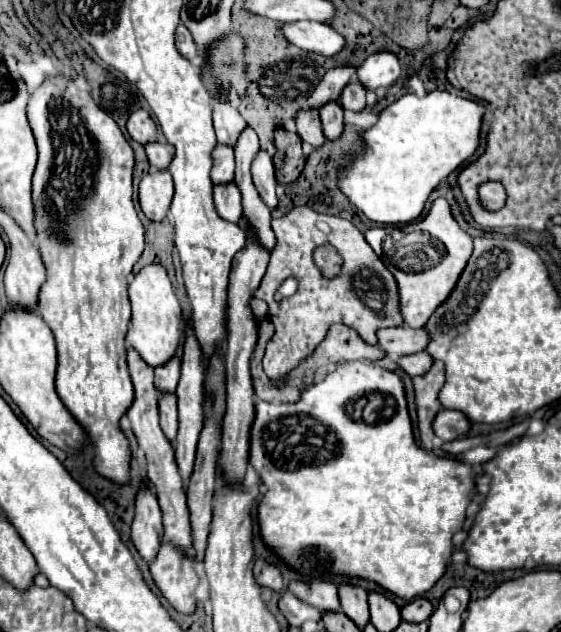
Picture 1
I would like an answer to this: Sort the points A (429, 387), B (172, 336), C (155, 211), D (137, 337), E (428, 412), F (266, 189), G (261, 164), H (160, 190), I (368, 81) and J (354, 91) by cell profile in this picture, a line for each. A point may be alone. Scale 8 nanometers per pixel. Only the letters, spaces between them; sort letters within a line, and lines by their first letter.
A E
B D
C H
F G
I
J

